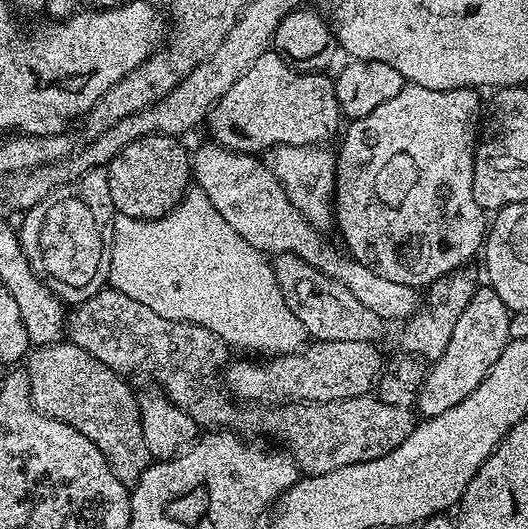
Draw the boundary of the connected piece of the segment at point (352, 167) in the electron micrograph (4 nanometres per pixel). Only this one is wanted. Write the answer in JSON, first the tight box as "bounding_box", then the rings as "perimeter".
{"bounding_box":[336,83,488,290],"perimeter":[[[409,83],[403,84],[402,90],[397,93],[392,99],[388,99],[388,103],[380,103],[380,107],[376,107],[376,111],[372,111],[372,115],[361,117],[355,121],[350,121],[347,124],[346,134],[345,129],[341,134],[342,146],[336,149],[336,217],[340,222],[342,220],[342,233],[346,236],[345,252],[349,254],[353,260],[359,261],[364,267],[368,267],[368,271],[372,271],[376,275],[380,275],[380,279],[388,279],[388,283],[404,283],[408,287],[421,290],[423,287],[429,287],[433,281],[440,279],[444,275],[448,275],[452,271],[469,266],[470,260],[474,256],[479,256],[480,250],[483,248],[486,234],[488,232],[488,221],[484,216],[484,210],[476,203],[476,195],[472,195],[472,175],[474,174],[474,150],[480,140],[480,109],[478,113],[478,97],[474,89],[453,89],[452,91],[432,91],[428,87],[420,87]]]}

